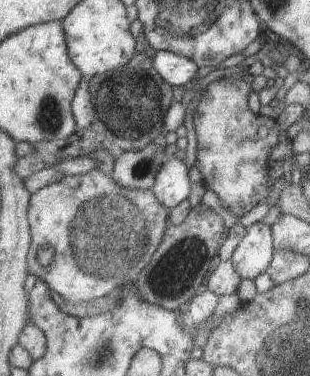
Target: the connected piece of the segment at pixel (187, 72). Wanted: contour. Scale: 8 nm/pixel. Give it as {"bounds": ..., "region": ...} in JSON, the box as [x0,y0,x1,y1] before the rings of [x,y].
{"bounds":[153,50,198,86],"region":[[[156,50],[153,58],[157,73],[169,85],[184,86],[197,75],[198,65],[183,55],[167,50]]]}

